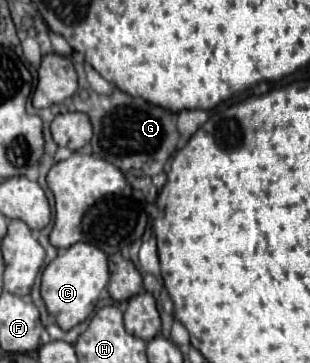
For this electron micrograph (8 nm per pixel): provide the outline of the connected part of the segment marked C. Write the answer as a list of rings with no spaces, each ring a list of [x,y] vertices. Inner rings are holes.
[[[75,243],[45,267],[41,275],[41,297],[45,299],[47,311],[55,317],[55,323],[69,331],[91,315],[99,301],[99,293],[107,287],[107,281],[109,281],[107,255],[95,245]]]

